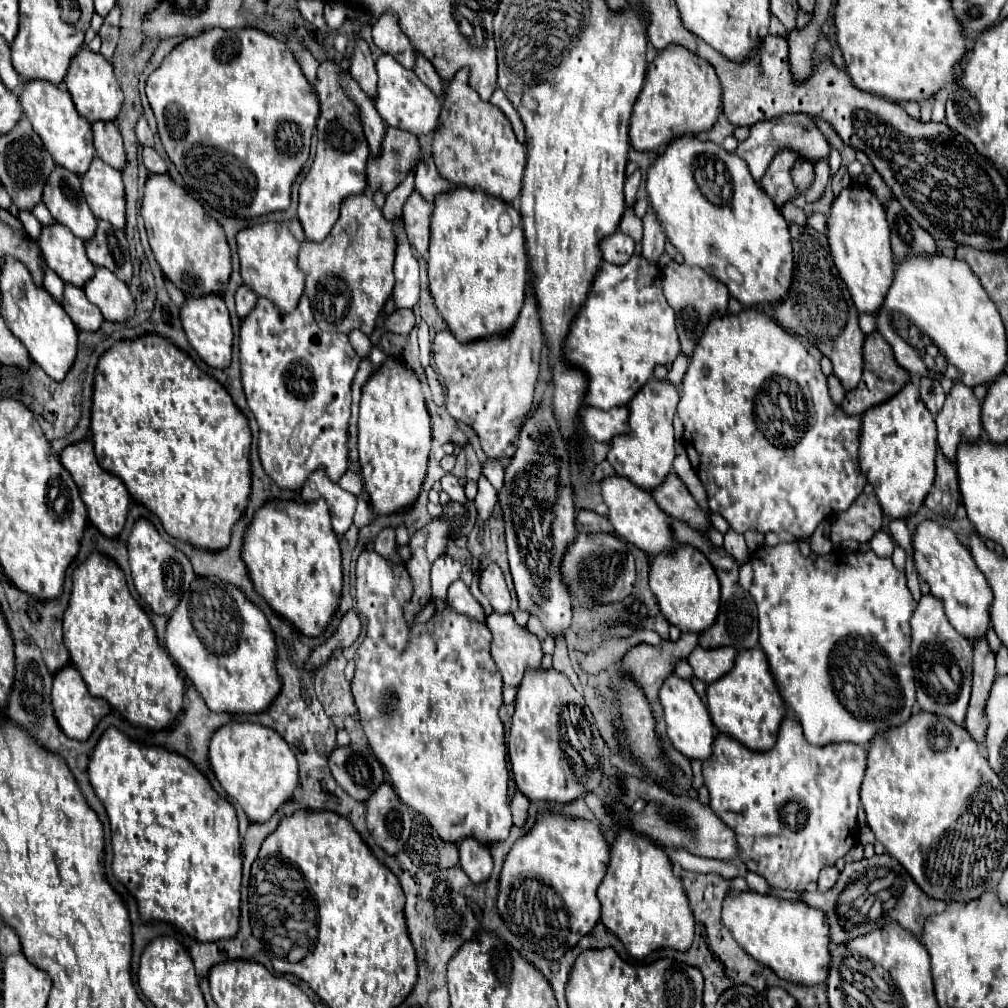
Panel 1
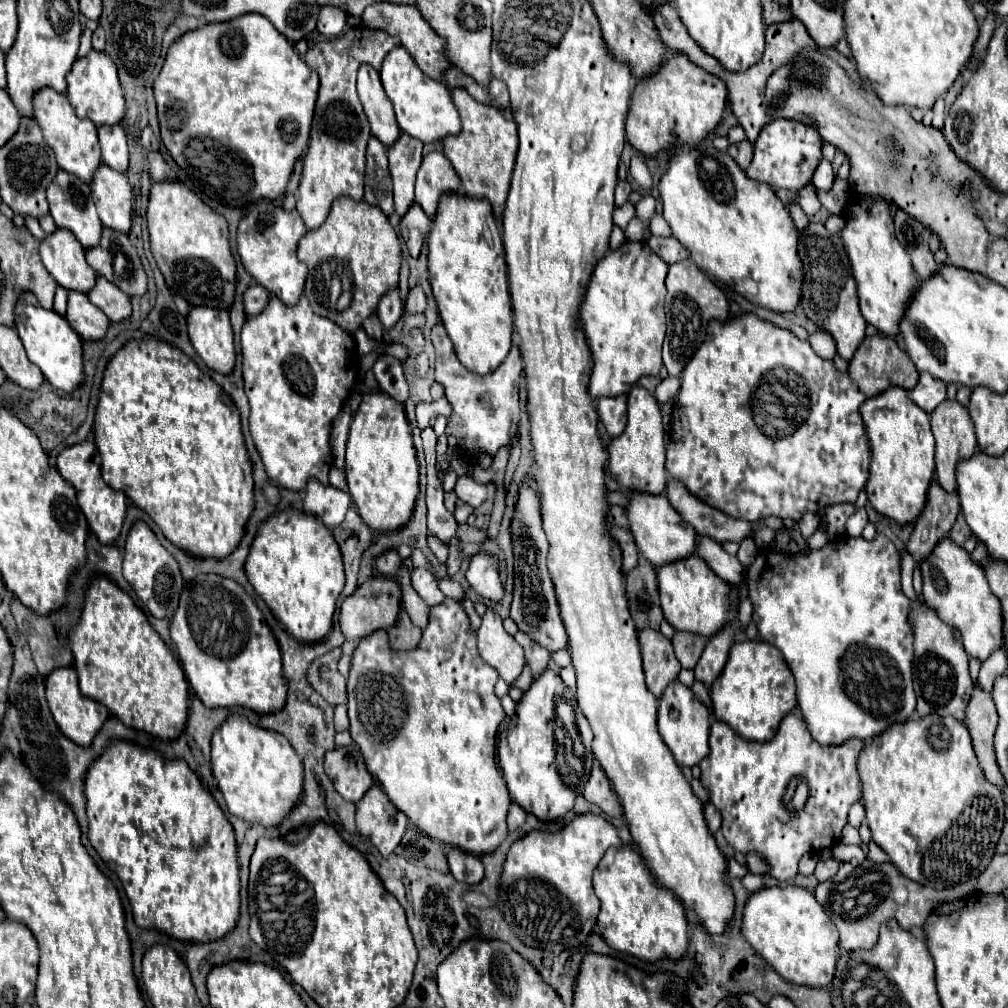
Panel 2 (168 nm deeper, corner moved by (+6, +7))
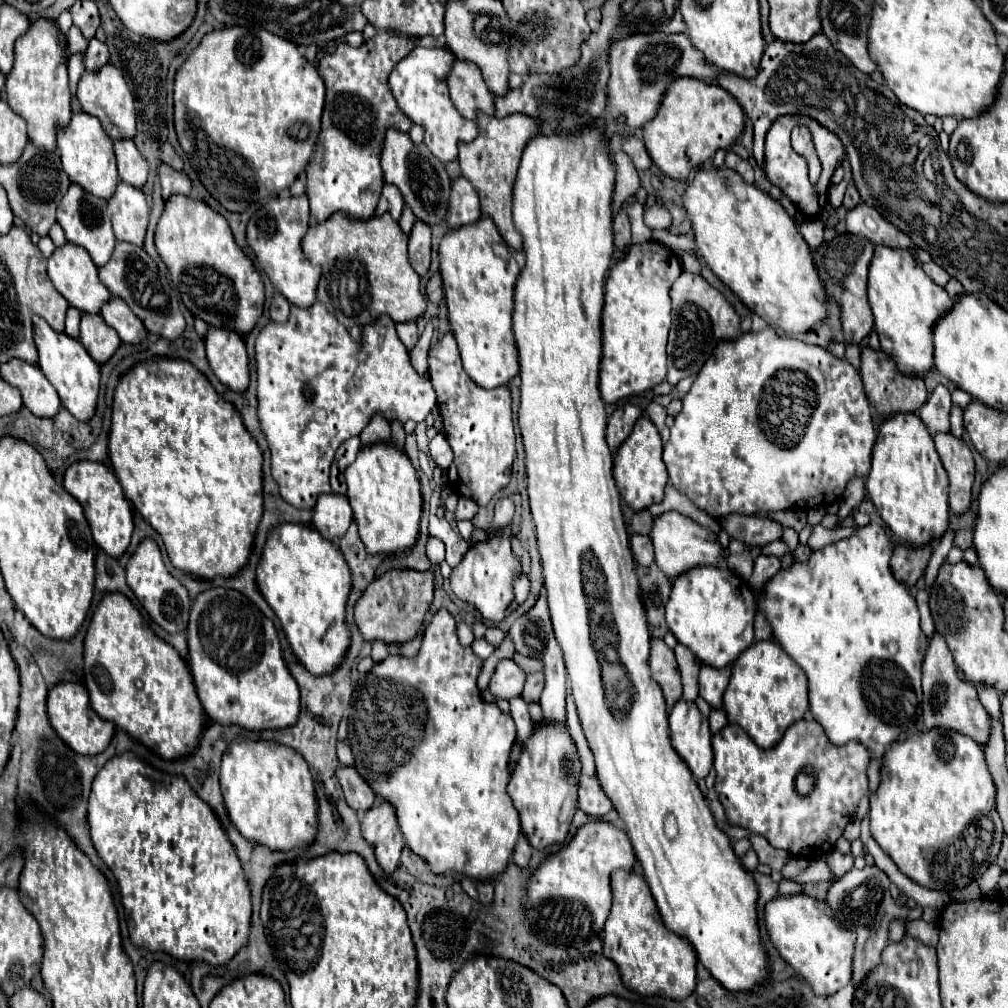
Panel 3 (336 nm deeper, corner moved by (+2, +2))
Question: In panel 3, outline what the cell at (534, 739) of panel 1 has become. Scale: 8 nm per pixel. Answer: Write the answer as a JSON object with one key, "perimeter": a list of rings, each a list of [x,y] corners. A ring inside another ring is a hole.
{"perimeter":[[[555,723],[535,727],[531,739],[521,749],[519,763],[515,765],[511,781],[507,785],[507,793],[511,795],[511,801],[521,817],[521,833],[527,837],[533,849],[545,849],[553,843],[565,841],[577,809],[577,777],[577,751],[569,731]],[[561,807],[563,823],[559,821]]]}

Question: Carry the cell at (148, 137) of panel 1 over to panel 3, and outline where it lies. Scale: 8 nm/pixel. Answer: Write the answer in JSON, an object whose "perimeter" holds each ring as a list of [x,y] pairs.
{"perimeter":[[[165,143],[165,145],[161,145],[161,149],[159,149],[159,157],[161,157],[161,161],[163,163],[169,163],[171,167],[175,167],[175,169],[183,169],[183,159],[177,155],[177,151],[171,147],[171,143]]]}

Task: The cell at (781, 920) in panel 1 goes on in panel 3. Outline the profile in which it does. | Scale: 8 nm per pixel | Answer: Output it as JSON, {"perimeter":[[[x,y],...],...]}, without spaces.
{"perimeter":[[[805,893],[777,897],[765,907],[765,925],[781,957],[809,981],[817,995],[829,997],[851,981],[855,933],[851,933],[851,929],[843,929],[843,925],[835,921],[835,915],[825,901],[817,901]]]}

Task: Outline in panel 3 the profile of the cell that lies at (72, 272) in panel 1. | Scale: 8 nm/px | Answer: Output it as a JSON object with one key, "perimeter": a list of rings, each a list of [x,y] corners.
{"perimeter":[[[65,243],[63,247],[55,249],[51,259],[47,261],[47,273],[49,273],[53,287],[69,301],[69,305],[77,307],[83,313],[99,313],[99,309],[111,299],[111,291],[99,281],[97,267],[83,247]]]}

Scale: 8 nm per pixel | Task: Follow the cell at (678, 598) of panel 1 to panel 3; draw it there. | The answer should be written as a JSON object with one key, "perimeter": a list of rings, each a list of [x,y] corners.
{"perimeter":[[[695,567],[673,581],[667,601],[667,625],[681,645],[691,649],[703,665],[727,667],[753,639],[753,617],[757,613],[757,597],[751,585],[733,575],[727,567]]]}

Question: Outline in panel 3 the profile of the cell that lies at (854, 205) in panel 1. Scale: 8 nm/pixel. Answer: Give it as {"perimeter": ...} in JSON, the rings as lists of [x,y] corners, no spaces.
{"perimeter":[[[877,245],[869,267],[869,305],[875,315],[875,331],[883,353],[897,363],[899,373],[925,377],[935,367],[931,329],[935,327],[935,321],[953,307],[953,299],[947,291],[931,281],[907,249]]]}

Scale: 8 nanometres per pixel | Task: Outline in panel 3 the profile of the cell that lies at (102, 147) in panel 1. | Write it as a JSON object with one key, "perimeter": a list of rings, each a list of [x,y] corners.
{"perimeter":[[[131,139],[115,141],[115,155],[117,155],[119,179],[141,189],[147,183],[149,165],[147,159],[135,147],[135,143]]]}

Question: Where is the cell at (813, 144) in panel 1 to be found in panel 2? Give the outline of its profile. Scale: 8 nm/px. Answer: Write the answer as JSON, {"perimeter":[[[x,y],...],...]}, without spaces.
{"perimeter":[[[743,140],[743,142],[737,142],[737,144],[731,144],[727,148],[727,154],[733,156],[733,160],[745,170],[749,164],[751,164],[751,156],[753,156],[753,144],[749,140]]]}

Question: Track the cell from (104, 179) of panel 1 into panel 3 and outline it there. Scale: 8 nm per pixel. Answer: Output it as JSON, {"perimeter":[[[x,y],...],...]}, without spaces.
{"perimeter":[[[121,181],[115,195],[107,201],[107,211],[117,241],[127,241],[143,247],[149,227],[149,207],[143,191]]]}

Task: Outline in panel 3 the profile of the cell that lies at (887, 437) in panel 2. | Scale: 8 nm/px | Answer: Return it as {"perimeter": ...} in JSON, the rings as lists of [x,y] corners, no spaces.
{"perimeter":[[[897,413],[881,423],[873,447],[867,493],[893,535],[911,547],[929,545],[949,529],[947,473],[937,457],[933,437],[917,413]]]}

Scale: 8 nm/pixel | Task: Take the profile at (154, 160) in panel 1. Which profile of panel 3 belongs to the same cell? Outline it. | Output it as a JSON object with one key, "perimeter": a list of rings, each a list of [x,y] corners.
{"perimeter":[[[161,165],[159,167],[159,177],[161,177],[161,187],[163,187],[163,199],[167,201],[171,195],[189,195],[191,193],[191,179],[181,173],[175,171],[171,165]]]}

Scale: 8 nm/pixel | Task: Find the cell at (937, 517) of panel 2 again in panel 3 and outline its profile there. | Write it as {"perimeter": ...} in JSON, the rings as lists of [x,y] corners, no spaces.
{"perimeter":[[[897,545],[893,549],[893,557],[891,557],[891,573],[903,585],[913,587],[917,583],[917,579],[923,575],[929,555],[931,555],[931,545],[925,545],[919,549],[913,549],[907,545]]]}

